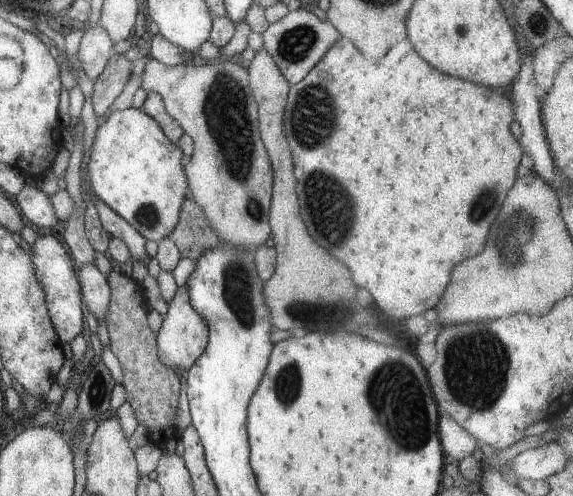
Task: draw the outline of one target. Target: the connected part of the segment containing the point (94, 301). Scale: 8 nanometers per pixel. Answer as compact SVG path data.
M94 263L79 268L76 277L80 284L81 302L84 308L89 310L89 314L95 316L96 322L104 322L110 295L106 278Z

